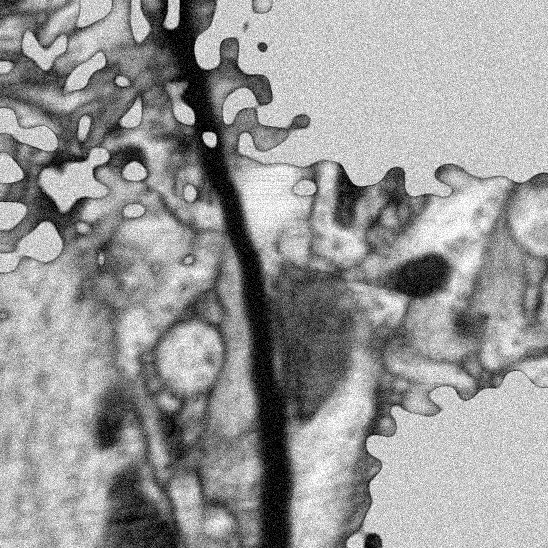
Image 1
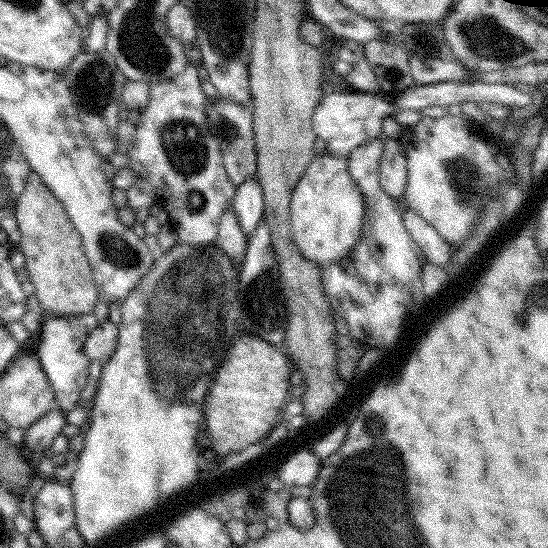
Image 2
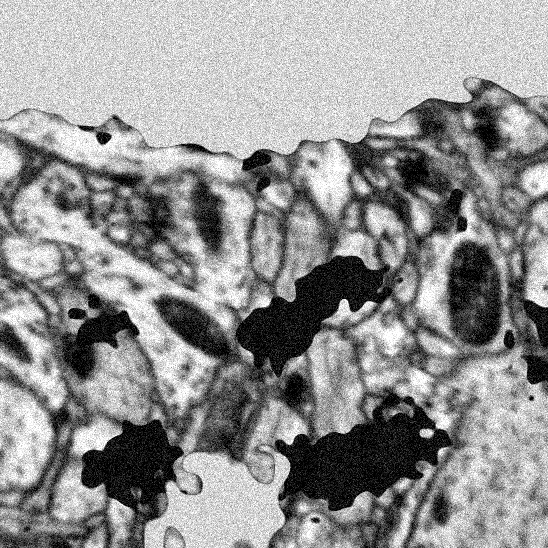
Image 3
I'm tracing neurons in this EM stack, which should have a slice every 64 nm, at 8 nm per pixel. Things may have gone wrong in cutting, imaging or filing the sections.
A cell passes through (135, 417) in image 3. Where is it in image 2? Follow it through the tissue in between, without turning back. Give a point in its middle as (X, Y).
(61, 275)

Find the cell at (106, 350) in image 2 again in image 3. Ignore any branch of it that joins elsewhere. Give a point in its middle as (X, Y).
(100, 439)

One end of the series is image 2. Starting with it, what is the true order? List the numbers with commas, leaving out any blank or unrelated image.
2, 1, 3

